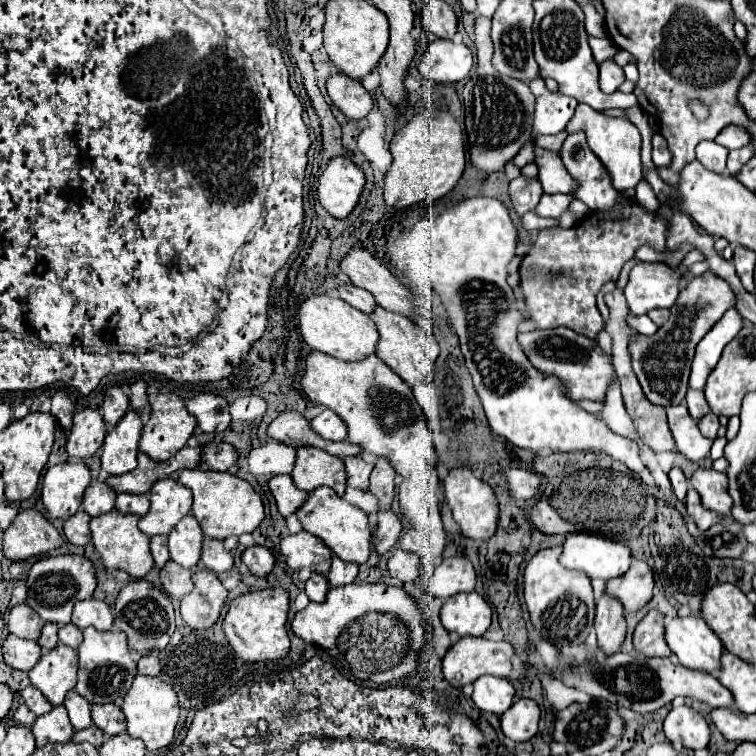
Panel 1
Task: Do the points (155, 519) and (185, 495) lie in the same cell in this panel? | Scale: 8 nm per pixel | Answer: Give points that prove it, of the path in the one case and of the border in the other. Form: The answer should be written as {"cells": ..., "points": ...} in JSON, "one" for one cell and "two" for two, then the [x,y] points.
{"cells":"one","points":[[164,514],[176,501]]}

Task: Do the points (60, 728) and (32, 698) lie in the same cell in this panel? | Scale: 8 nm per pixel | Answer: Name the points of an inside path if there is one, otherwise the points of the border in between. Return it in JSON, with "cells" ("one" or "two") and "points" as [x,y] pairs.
{"cells":"two","points":[[37,717],[50,712],[53,706]]}

